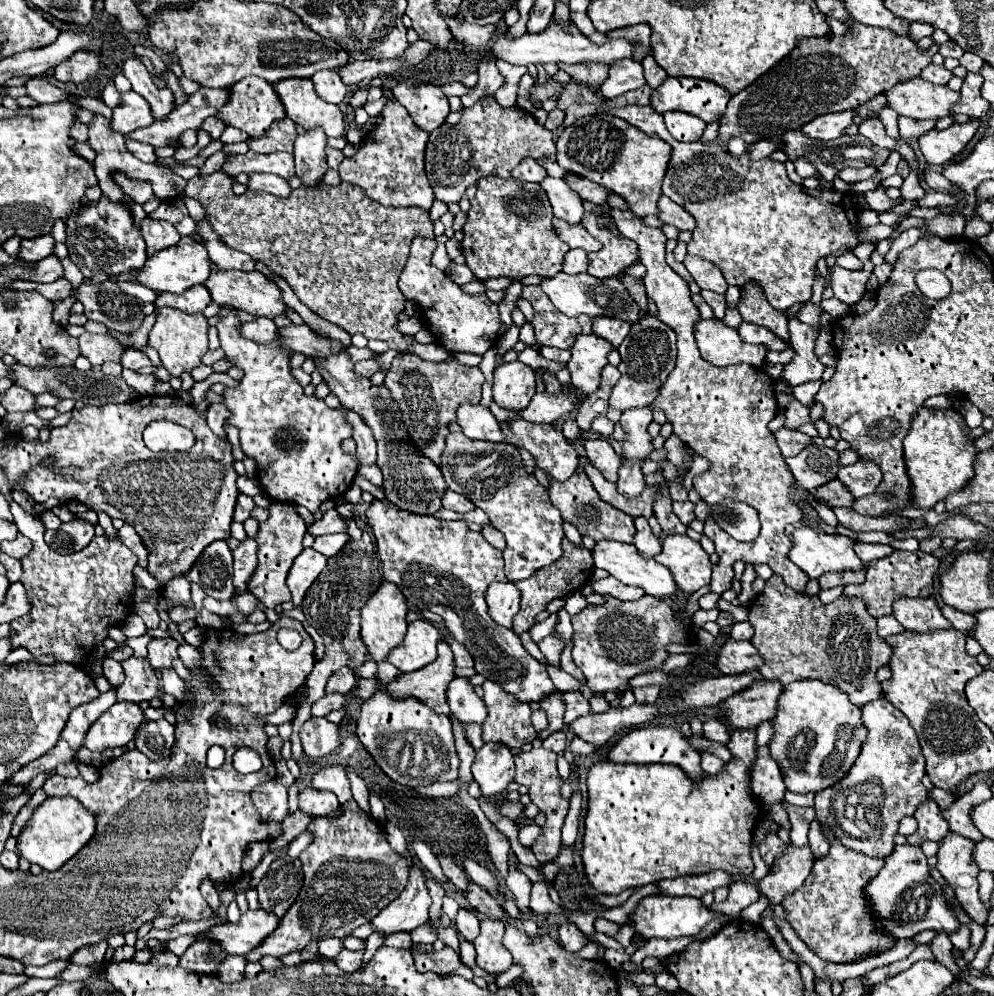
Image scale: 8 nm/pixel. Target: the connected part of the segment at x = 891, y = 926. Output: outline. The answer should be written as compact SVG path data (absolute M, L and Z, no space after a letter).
M896 845L894 853L884 859L884 867L878 871L878 875L864 885L864 897L870 903L870 913L876 927L894 939L914 937L924 929L952 933L960 925L958 917L944 901L940 885L928 873L926 855L914 845Z

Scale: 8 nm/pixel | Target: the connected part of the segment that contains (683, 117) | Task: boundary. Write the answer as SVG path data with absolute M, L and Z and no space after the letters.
M670 111L664 113L666 129L678 139L678 141L700 141L706 123L690 113L682 111Z

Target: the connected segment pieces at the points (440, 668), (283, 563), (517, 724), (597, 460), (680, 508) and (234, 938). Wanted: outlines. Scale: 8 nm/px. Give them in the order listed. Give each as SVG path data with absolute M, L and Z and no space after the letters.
M438 643L438 657L414 673L398 675L392 683L386 685L386 691L394 699L414 697L420 703L428 705L438 715L450 717L450 707L446 705L446 685L454 679L454 657L446 643Z
M272 503L270 505L270 517L260 523L256 543L258 543L258 567L254 569L248 583L252 583L254 595L260 597L262 605L268 609L276 609L280 603L292 599L290 591L286 587L286 575L294 563L294 559L300 555L302 539L306 535L306 523L298 515L296 507L290 503Z
M486 681L484 685L484 705L488 717L482 723L484 743L496 741L512 749L520 749L524 743L532 743L538 733L530 721L530 705L514 701L498 683Z
M606 439L586 441L584 451L588 461L606 477L606 481L618 481L618 469L620 469L620 455L612 449L612 445Z
M674 501L674 503L672 503L672 509L674 509L674 513L678 515L678 519L680 519L686 527L694 521L694 505L692 505L690 501L684 501L684 503Z
M262 909L246 911L238 923L212 925L208 931L196 935L198 939L216 941L228 955L246 955L250 949L260 945L278 927L278 917L262 913Z

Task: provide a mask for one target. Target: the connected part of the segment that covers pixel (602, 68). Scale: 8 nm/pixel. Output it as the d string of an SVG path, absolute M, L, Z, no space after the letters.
M576 63L576 65L558 65L562 71L566 71L576 83L582 83L582 85L588 85L588 87L594 87L598 89L602 85L602 81L606 79L606 73L608 73L608 65L606 63Z

